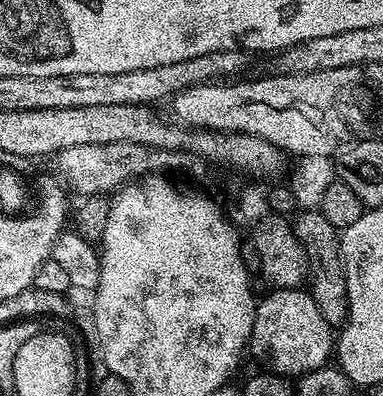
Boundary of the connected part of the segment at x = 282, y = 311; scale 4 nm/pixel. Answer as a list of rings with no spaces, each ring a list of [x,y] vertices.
[[[275,288],[258,299],[255,307],[255,319],[253,320],[253,332],[249,343],[249,354],[260,362],[260,367],[266,368],[272,374],[282,374],[292,380],[300,376],[320,370],[323,366],[328,365],[330,356],[333,354],[333,327],[321,316],[317,304],[311,299],[310,293],[306,289],[296,288],[285,290]]]

